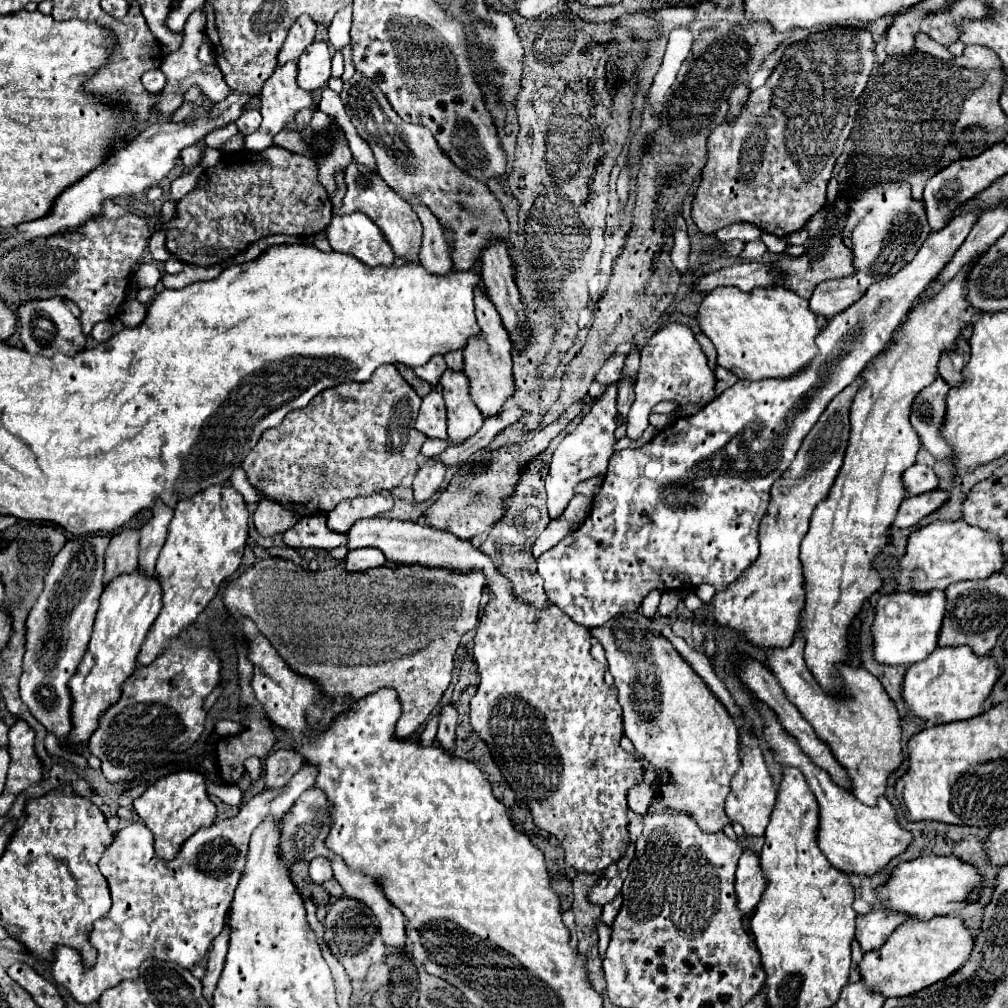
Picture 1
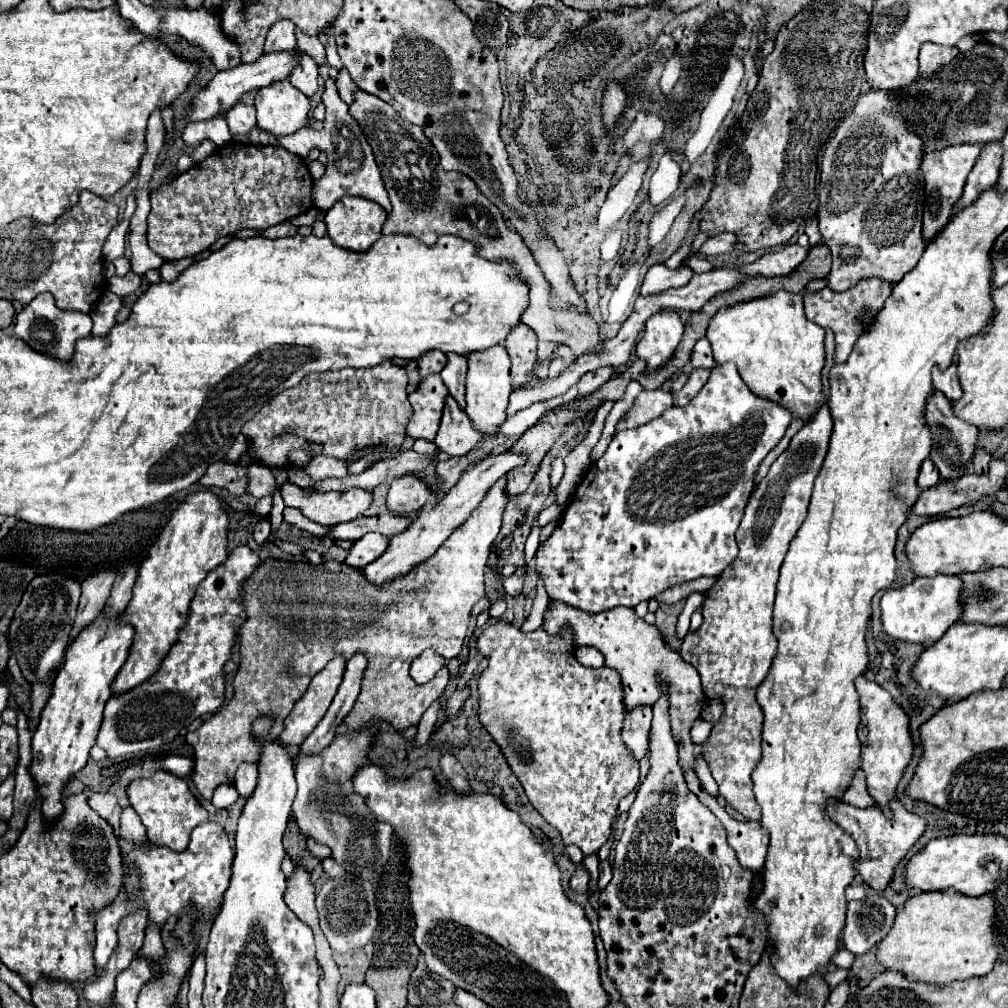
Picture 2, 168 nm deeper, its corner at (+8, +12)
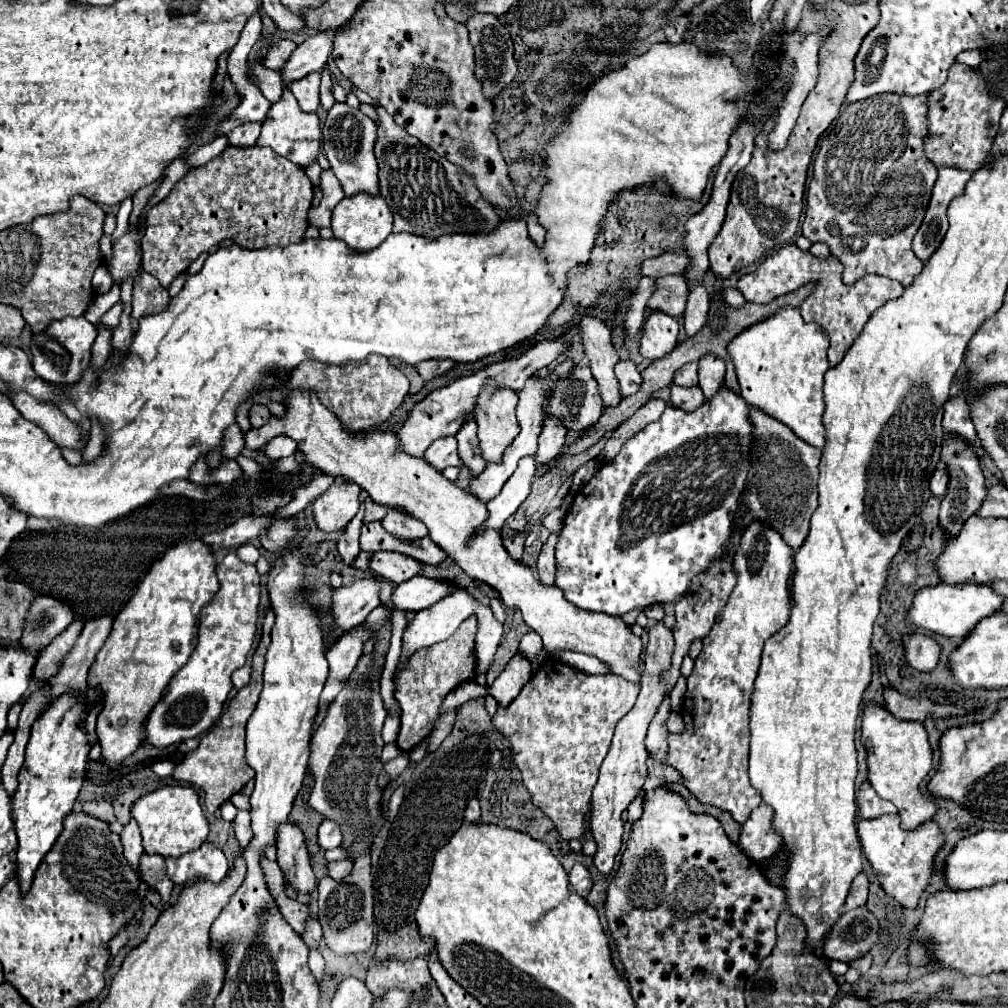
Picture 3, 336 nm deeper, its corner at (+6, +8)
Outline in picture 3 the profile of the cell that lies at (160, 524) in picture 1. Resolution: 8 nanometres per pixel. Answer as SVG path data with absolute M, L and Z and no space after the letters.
M98 616L84 624L82 636L78 644L72 648L70 656L62 662L60 672L52 678L52 698L58 698L66 690L84 690L88 670L110 636L114 618L112 616Z

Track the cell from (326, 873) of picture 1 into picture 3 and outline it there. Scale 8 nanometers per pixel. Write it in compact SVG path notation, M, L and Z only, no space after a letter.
M324 820L318 828L318 844L322 850L332 850L338 848L342 842L342 832L338 828L336 822L332 820Z

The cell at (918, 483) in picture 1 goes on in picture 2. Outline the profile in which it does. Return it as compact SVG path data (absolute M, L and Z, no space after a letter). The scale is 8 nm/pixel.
M926 458L926 460L924 460L924 464L922 464L922 468L920 468L918 486L920 486L920 488L932 488L932 486L936 486L938 482L940 482L940 476L938 476L936 466L932 464L932 460L930 460L930 458Z

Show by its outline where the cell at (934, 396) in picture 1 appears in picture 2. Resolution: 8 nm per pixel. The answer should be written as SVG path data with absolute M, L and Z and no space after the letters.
M934 392L934 396L928 400L928 408L926 408L926 422L932 430L932 452L930 458L936 464L936 468L940 470L940 480L948 482L948 480L956 480L960 476L964 476L970 466L972 466L972 456L974 456L974 448L976 448L976 440L978 440L978 428L960 420L952 408L950 402L942 396L942 392Z

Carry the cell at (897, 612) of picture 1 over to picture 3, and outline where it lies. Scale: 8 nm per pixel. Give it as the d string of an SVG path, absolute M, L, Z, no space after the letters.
M940 582L938 586L920 588L914 594L912 606L906 610L906 624L928 630L932 634L940 634L946 638L964 638L974 624L990 614L994 614L1002 604L1002 596L994 594L994 590L986 584L946 584Z

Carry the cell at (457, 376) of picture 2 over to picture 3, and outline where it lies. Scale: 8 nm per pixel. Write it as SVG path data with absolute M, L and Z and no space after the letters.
M468 416L464 420L456 438L458 438L458 452L462 456L462 462L472 470L472 476L478 476L486 468L486 460L480 454L478 424L476 424L474 416Z

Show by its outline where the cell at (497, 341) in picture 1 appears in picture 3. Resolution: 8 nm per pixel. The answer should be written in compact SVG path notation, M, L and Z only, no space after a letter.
M486 380L482 386L474 416L478 420L478 438L480 438L480 450L486 462L498 462L502 458L502 452L506 446L516 438L518 434L518 420L516 420L516 404L518 404L518 392L510 390L506 386L498 386L494 380Z

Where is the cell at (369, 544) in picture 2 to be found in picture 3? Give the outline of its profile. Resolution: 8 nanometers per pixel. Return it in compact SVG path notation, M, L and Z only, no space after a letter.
M374 552L368 568L372 574L386 578L392 584L400 584L402 580L420 574L420 562L400 552Z

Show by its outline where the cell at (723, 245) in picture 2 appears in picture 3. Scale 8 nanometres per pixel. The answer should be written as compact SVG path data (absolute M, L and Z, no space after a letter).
M678 250L678 252L666 252L658 258L650 258L650 260L644 260L642 264L642 274L644 276L654 276L654 278L660 278L660 276L668 276L668 274L678 274L682 270L688 268L688 254Z

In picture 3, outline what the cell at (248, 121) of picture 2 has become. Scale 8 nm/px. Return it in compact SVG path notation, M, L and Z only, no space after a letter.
M248 122L248 124L240 124L236 128L234 134L228 136L232 146L254 146L256 138L260 132L260 122Z

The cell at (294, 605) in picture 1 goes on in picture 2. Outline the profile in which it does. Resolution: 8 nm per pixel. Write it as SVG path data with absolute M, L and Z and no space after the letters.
M500 478L492 486L484 502L470 514L470 518L456 532L450 534L450 538L436 550L432 558L416 566L408 576L402 576L400 580L394 580L384 588L368 584L368 580L358 568L340 562L322 562L320 566L314 566L310 562L262 562L244 584L248 620L238 630L240 668L234 676L234 696L228 704L220 708L220 712L206 718L198 730L186 734L186 742L194 748L196 756L190 774L192 782L196 784L196 790L206 800L212 800L212 794L218 786L234 782L234 774L242 762L256 762L256 758L260 756L260 748L250 734L252 722L258 716L272 714L276 722L272 728L272 736L280 736L284 728L284 718L294 708L294 702L306 692L312 676L316 676L336 656L344 656L346 660L350 660L356 652L362 652L368 658L368 668L362 678L362 692L352 712L342 722L344 726L348 726L350 732L358 732L360 728L366 728L370 722L378 720L386 720L394 728L408 728L412 724L418 724L426 708L432 704L432 700L436 700L438 694L446 688L448 670L438 670L438 674L430 682L420 686L408 674L410 662L428 648L440 652L440 656L446 660L460 654L468 632L470 612L474 604L486 596L484 566L490 558L492 542L500 532L502 512L506 504L506 478Z

